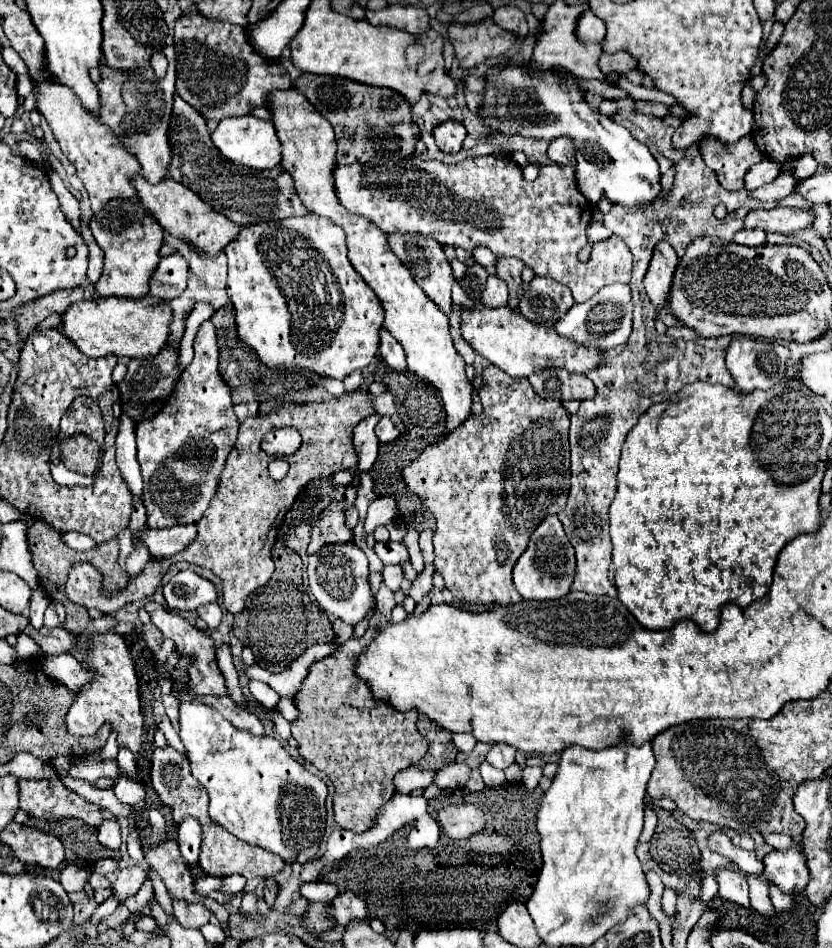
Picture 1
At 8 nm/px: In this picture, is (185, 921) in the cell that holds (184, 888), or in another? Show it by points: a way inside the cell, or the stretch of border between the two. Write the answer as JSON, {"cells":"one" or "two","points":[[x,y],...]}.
{"cells":"two","points":[[172,898],[181,899],[191,904],[201,903],[208,907],[213,914]]}

